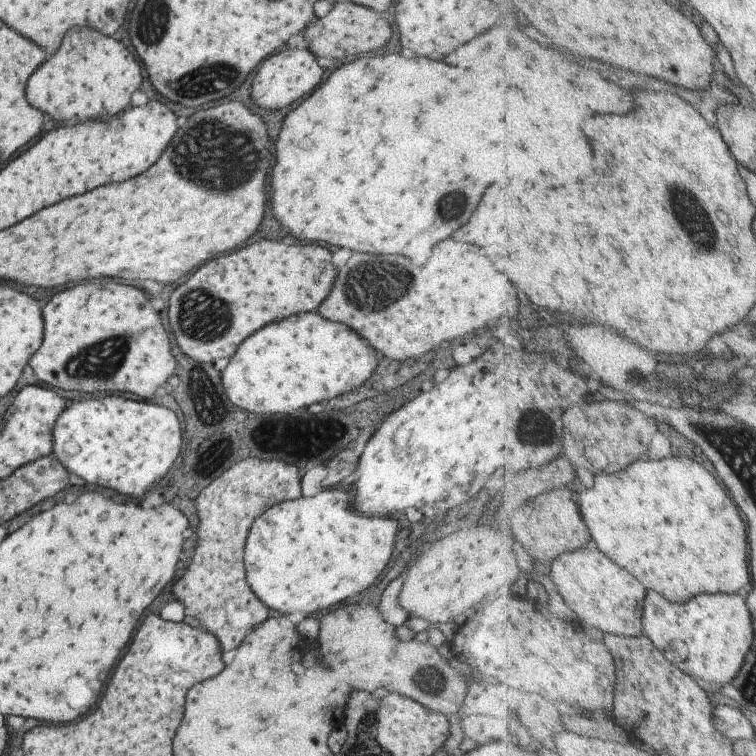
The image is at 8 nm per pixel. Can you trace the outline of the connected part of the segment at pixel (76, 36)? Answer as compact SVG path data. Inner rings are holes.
M71 28L61 46L49 56L25 84L29 106L43 110L55 122L79 124L81 120L101 120L121 112L141 84L141 70L135 56L117 40L101 36L89 28Z

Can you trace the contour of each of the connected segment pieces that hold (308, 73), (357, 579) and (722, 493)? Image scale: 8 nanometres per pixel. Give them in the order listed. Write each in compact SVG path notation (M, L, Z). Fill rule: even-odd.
M287 46L287 48L289 50L273 53L273 56L265 58L251 80L249 96L255 102L255 106L263 110L275 110L275 108L283 108L293 102L299 102L321 82L323 71L315 62L314 54L307 48L301 48L301 50L292 46Z
M335 488L321 490L317 496L303 496L291 502L281 502L273 508L267 508L257 520L253 520L247 532L243 548L247 584L269 610L279 614L289 614L295 610L307 614L317 608L325 608L337 600L365 590L375 582L393 552L395 532L401 524L403 520L395 516L361 516L349 506L347 492Z
M674 454L670 458L661 458L659 460L648 460L644 457L632 462L619 472L610 474L591 475L593 477L593 485L581 491L579 496L579 510L583 520L587 522L587 528L593 532L595 542L599 544L599 548L607 554L613 556L613 560L617 560L617 564L629 568L629 572L633 572L639 580L645 580L645 584L649 584L649 590L657 590L663 596L669 596L669 600L677 600L677 602L685 602L693 596L699 594L717 594L717 592L739 592L741 588L745 588L751 582L751 572L749 570L749 542L747 542L747 526L741 518L741 512L737 508L737 504L733 502L733 498L727 494L727 490L723 488L723 484L697 460L691 460L689 454Z

